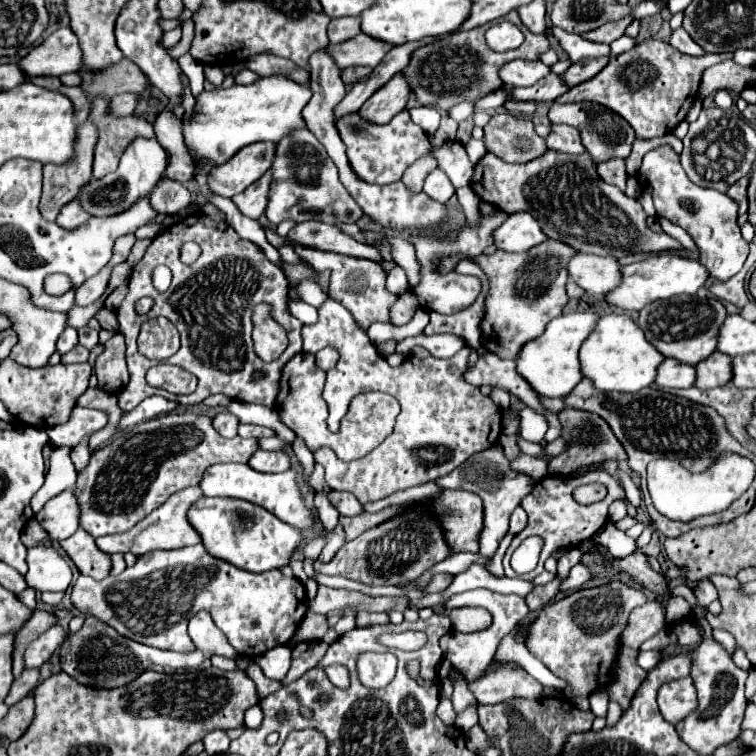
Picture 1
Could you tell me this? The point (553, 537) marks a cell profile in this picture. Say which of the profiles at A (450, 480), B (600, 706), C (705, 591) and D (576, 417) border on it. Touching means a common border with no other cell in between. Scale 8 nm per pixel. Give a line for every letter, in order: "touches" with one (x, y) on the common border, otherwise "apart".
A: touches (527, 493)
B: apart
C: apart
D: touches (559, 476)

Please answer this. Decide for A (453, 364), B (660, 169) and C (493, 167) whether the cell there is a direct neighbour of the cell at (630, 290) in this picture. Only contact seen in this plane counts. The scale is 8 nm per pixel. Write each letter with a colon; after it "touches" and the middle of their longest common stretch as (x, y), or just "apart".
A: apart
B: touches (705, 266)
C: touches (661, 251)

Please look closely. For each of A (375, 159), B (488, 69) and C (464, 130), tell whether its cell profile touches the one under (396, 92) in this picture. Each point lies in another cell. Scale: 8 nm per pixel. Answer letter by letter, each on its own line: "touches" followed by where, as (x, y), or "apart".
A: touches (375, 123)
B: touches (406, 81)
C: apart

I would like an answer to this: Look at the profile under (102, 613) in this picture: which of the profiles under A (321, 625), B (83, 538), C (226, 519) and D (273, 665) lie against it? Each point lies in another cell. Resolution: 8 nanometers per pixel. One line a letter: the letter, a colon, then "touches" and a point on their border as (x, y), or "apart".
A: touches (299, 625)
B: touches (94, 578)
C: touches (234, 564)
D: touches (267, 650)

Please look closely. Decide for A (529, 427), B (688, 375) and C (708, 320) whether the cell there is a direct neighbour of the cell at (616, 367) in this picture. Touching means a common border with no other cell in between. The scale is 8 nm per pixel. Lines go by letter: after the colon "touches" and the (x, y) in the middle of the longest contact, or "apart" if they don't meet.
A: apart
B: touches (658, 366)
C: touches (648, 340)

